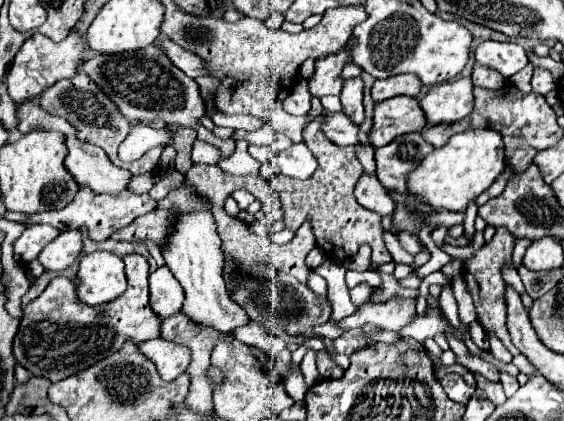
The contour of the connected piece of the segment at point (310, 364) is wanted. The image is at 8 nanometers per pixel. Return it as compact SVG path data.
M308 350L308 352L306 352L304 362L300 364L300 370L302 370L308 386L312 386L312 384L316 384L318 380L322 380L320 374L318 374L318 368L316 368L316 350Z

